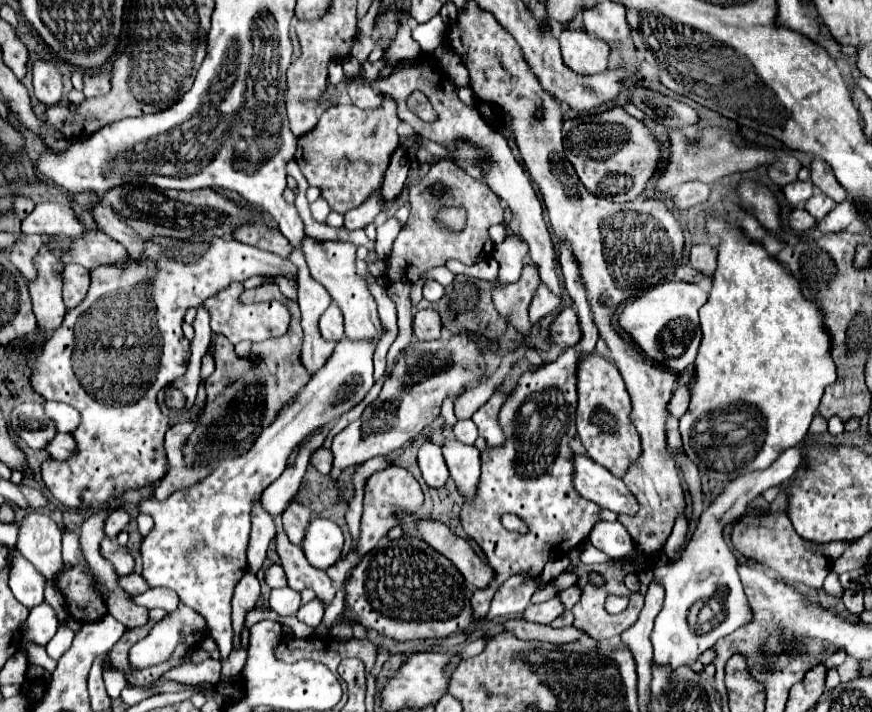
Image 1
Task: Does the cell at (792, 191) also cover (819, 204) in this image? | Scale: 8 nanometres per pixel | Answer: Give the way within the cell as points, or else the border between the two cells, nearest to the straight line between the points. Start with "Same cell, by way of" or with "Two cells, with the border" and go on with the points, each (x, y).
Two cells, with the border (804, 206), (805, 202), (808, 199), (810, 199), (810, 197), (812, 197), (812, 195), (815, 193), (816, 189)

